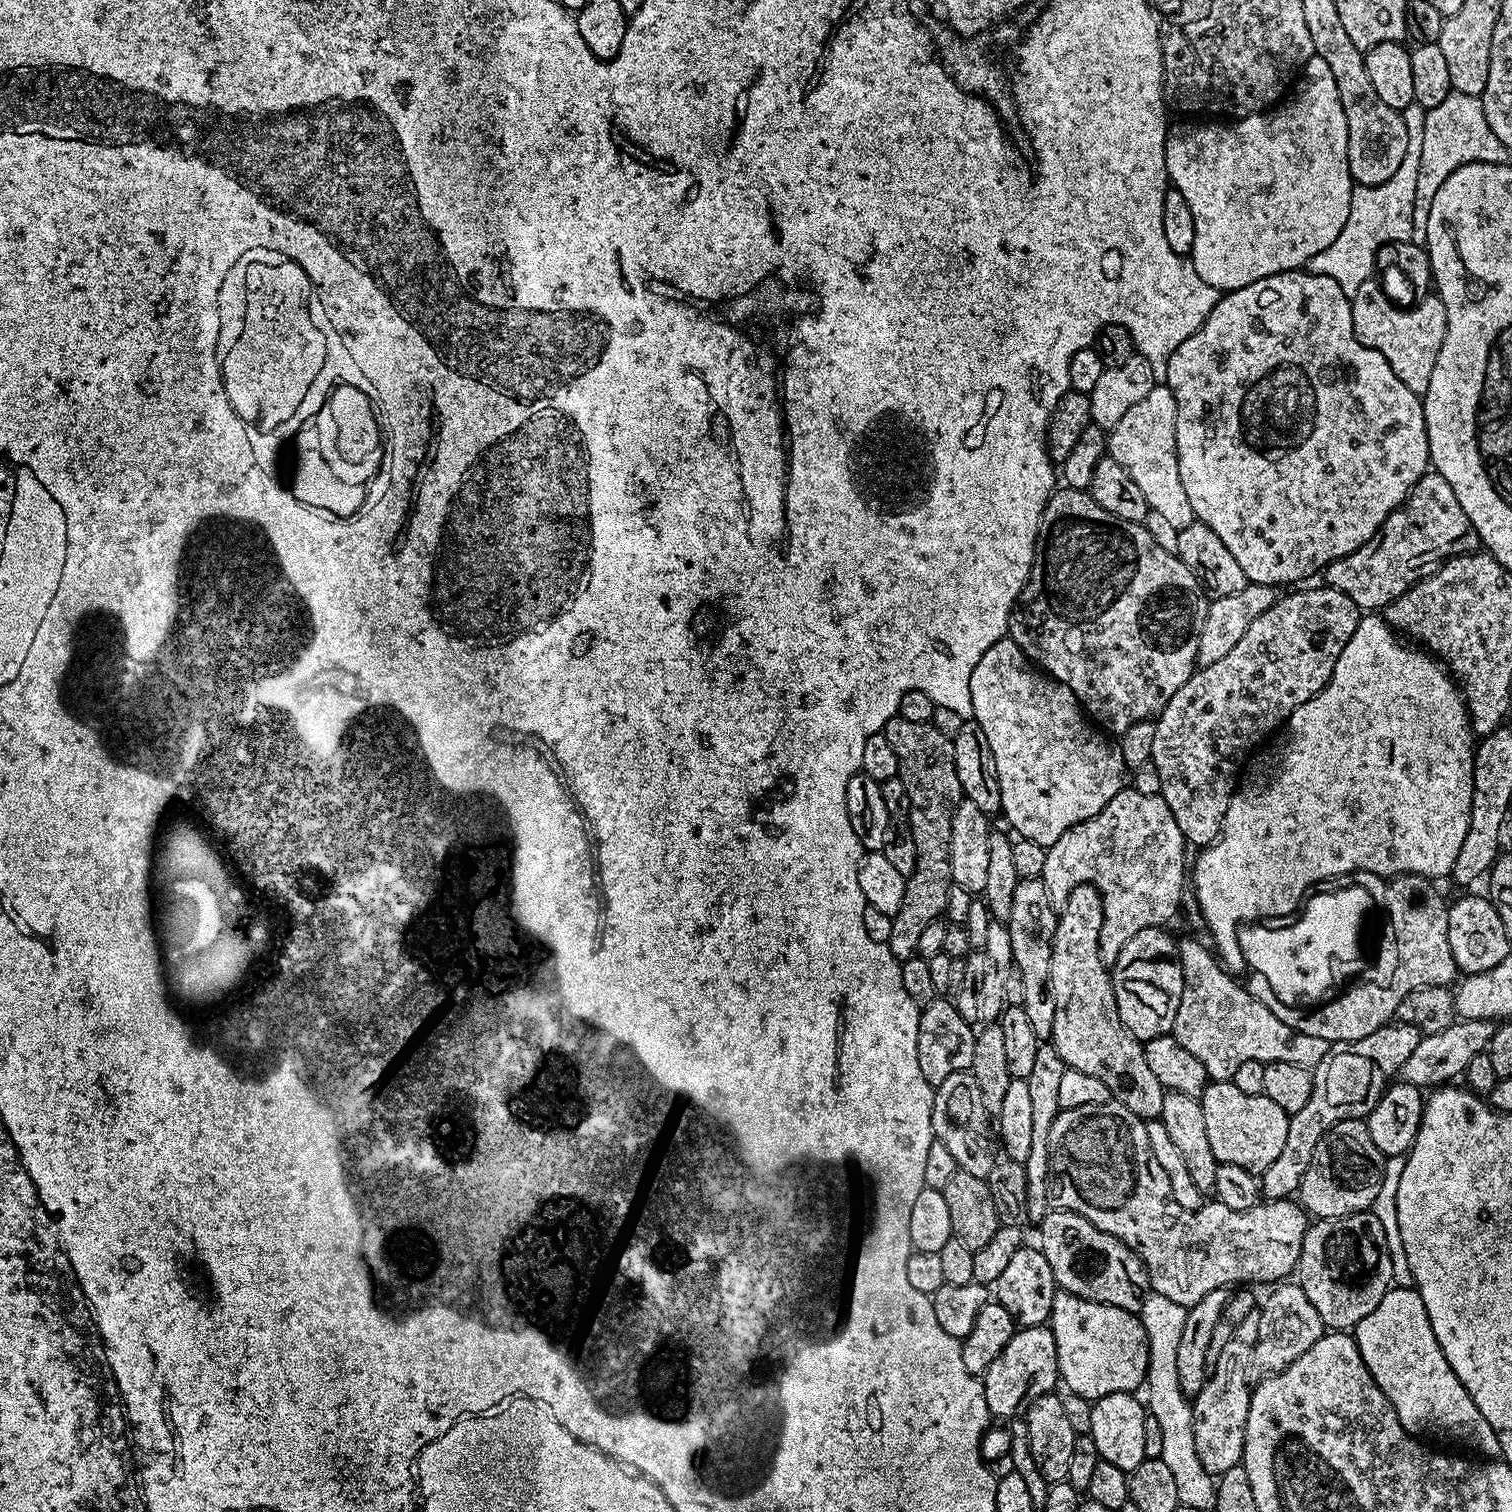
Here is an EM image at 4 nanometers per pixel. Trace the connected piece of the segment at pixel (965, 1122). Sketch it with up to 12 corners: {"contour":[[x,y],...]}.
{"contour":[[971,1071],[932,1093],[932,1135],[986,1178],[998,1144]]}

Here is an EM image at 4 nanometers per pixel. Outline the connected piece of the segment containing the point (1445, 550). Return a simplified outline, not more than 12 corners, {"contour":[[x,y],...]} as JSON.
{"contour":[[1429,470],[1323,583],[1383,610],[1419,568],[1480,547],[1450,482]]}

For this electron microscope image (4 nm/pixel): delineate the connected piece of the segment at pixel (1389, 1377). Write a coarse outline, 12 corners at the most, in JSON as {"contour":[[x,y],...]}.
{"contour":[[1415,1287],[1356,1324],[1411,1436],[1500,1443],[1446,1362]]}

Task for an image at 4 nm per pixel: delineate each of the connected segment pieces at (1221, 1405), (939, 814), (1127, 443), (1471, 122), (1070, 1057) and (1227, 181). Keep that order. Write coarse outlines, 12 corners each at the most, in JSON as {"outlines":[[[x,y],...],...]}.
{"outlines":[[[1238,1322],[1190,1404],[1198,1462],[1244,1459],[1262,1326]],[[899,714],[882,734],[910,798],[916,861],[892,917],[897,962],[946,913],[952,736]],[[1157,383],[1106,436],[1149,509],[1193,522],[1174,394]],[[1479,96],[1427,109],[1411,243],[1442,182],[1467,164],[1506,164]],[[1104,900],[1059,909],[1050,1044],[1147,1122],[1166,1089],[1120,1020],[1100,957]],[[1326,58],[1272,114],[1169,135],[1224,294],[1303,269],[1354,181]]]}

